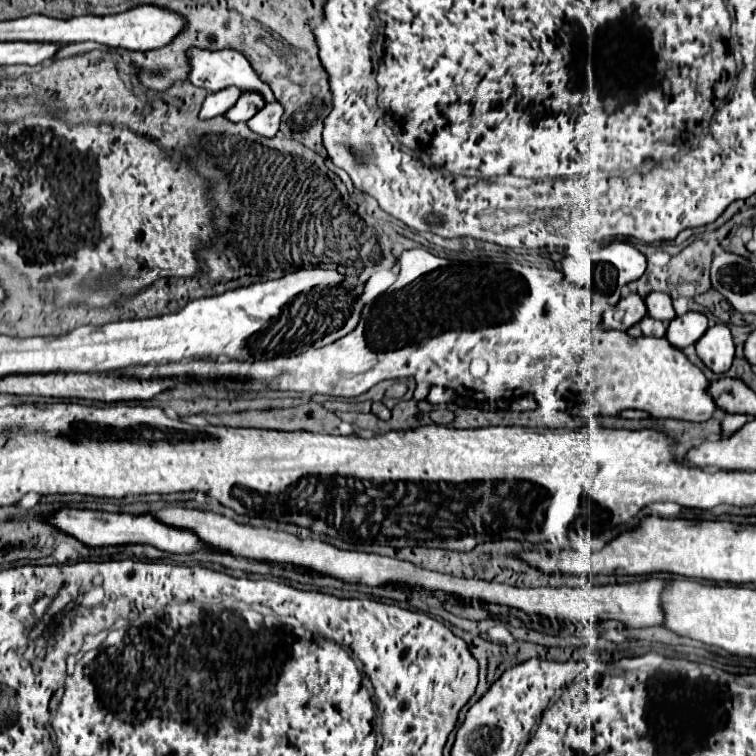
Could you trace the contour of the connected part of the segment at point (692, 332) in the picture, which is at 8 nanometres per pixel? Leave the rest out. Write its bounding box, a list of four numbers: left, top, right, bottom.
[665,312,707,348]

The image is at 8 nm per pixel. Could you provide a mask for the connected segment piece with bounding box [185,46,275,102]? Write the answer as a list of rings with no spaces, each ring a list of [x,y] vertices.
[[[189,48],[187,50],[187,62],[189,62],[189,76],[187,80],[193,84],[193,86],[199,86],[199,88],[205,88],[205,90],[211,90],[211,92],[217,92],[217,90],[223,90],[227,86],[237,86],[239,90],[255,90],[259,94],[263,94],[265,102],[275,102],[273,98],[273,92],[269,90],[269,86],[265,86],[255,70],[251,68],[251,64],[247,62],[247,58],[237,52],[237,50],[229,50],[229,48],[223,48],[223,50],[205,50],[205,48]]]

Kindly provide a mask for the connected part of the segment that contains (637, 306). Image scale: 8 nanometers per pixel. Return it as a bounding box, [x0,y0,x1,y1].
[603,294,647,330]

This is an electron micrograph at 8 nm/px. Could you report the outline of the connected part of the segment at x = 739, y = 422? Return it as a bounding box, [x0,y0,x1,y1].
[723,414,751,436]

